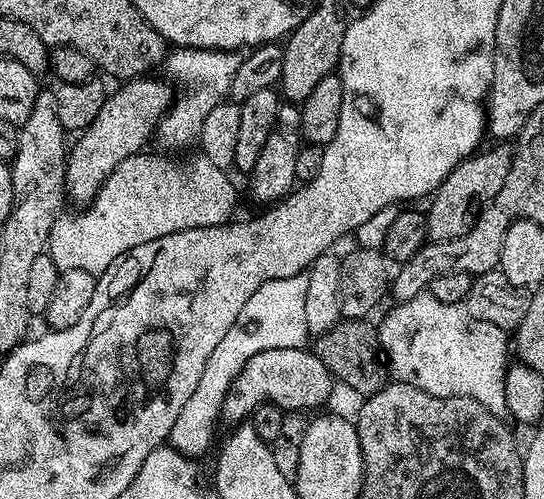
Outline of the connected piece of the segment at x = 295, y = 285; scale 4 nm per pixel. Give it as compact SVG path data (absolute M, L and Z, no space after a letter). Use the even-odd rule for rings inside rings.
M306 274L295 276L295 281L290 279L270 280L269 283L262 284L257 289L259 297L251 295L249 299L241 307L241 312L234 320L233 326L229 327L228 334L217 343L216 350L212 352L205 368L201 373L200 382L197 383L197 390L190 395L188 402L181 407L181 412L177 415L177 420L170 428L168 444L179 451L183 455L192 459L200 458L199 455L208 451L213 441L213 431L215 423L219 421L224 396L227 394L229 387L235 380L241 370L244 369L245 363L252 358L253 355L260 354L261 351L271 350L271 345L279 345L279 341L283 341L284 349L304 348L309 339L308 323L305 318L305 296L308 287L308 279Z

